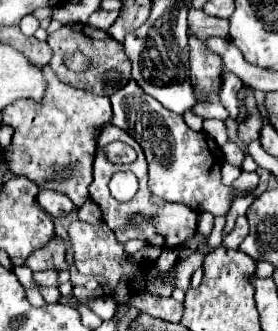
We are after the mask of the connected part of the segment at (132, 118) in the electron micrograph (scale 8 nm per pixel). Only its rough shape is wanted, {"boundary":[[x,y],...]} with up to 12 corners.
{"boundary":[[133,79],[113,93],[127,131],[143,149],[149,189],[197,213],[225,215],[233,189],[225,187],[223,153],[191,131]]}

